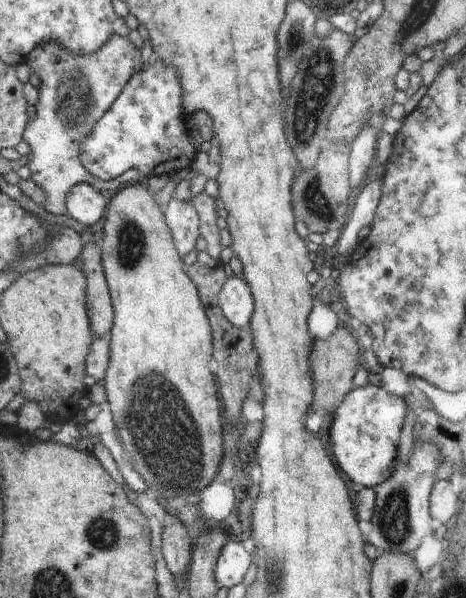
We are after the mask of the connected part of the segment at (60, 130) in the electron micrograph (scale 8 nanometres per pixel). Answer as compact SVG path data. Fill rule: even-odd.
M113 35L99 51L92 55L72 55L59 43L51 41L37 44L29 52L26 62L31 72L39 76L39 98L34 104L35 117L28 120L23 141L30 148L26 165L31 180L45 192L42 206L51 214L66 214L66 196L73 186L87 183L99 192L115 192L123 184L139 183L141 173L126 170L109 181L89 174L81 164L79 146L85 135L94 131L99 119L111 108L128 80L140 71L140 50L125 36Z

